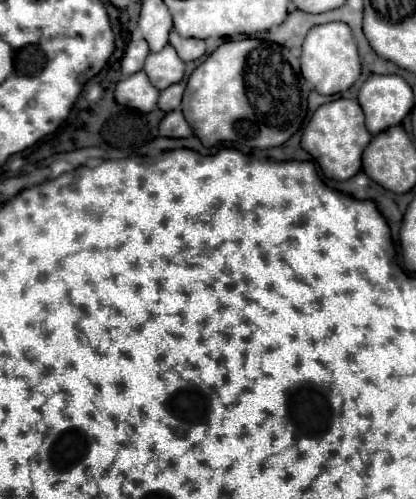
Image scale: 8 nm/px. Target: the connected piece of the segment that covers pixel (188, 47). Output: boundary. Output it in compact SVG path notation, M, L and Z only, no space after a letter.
M175 30L169 36L169 44L177 50L177 54L179 54L179 58L183 62L197 60L197 58L201 58L205 54L205 40L199 40L199 38L181 38Z

